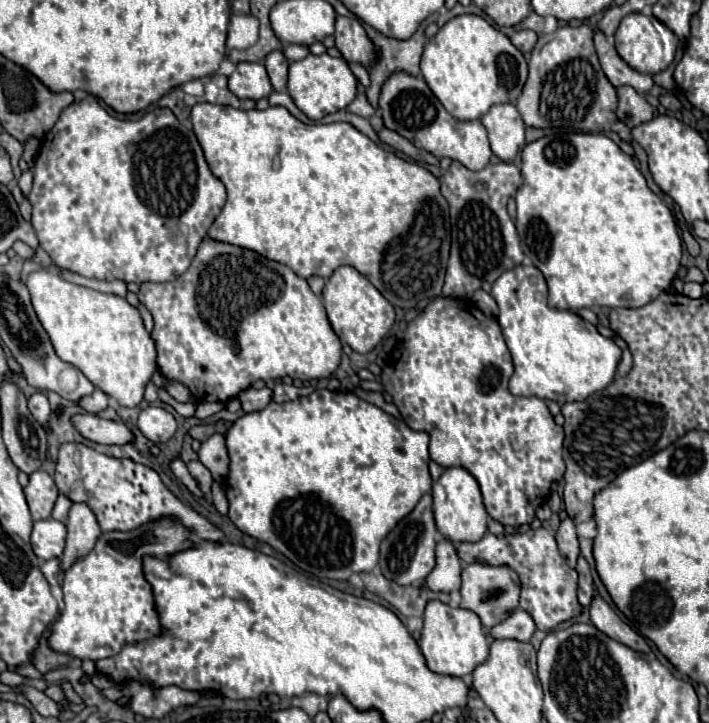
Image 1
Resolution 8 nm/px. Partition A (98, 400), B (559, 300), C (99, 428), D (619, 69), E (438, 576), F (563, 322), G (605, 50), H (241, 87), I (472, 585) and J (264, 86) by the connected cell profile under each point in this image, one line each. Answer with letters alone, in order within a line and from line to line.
A
B
C
D G
E
F
H J
I

